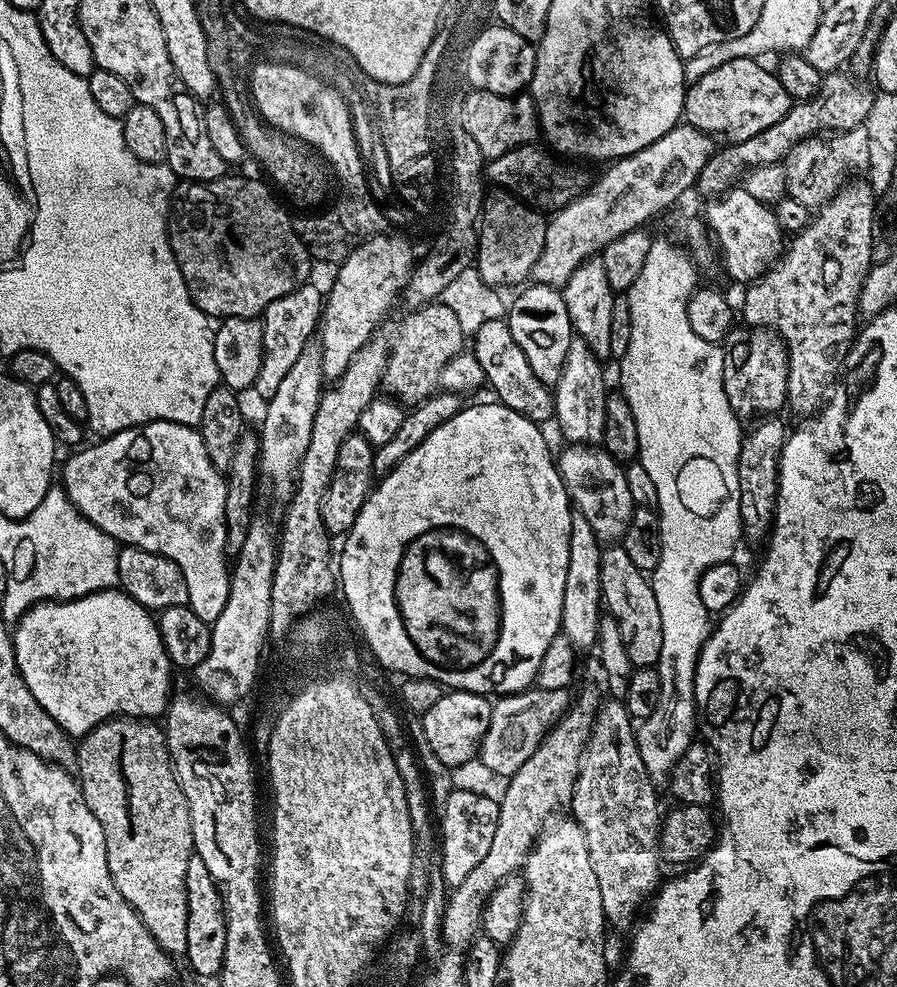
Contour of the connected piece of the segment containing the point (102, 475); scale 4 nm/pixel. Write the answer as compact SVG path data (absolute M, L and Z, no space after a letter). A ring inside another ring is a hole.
M155 420L154 422L150 422L149 424L138 428L127 428L121 432L115 432L113 436L103 437L99 442L101 444L90 445L91 443L89 443L87 446L73 451L76 453L65 462L62 487L64 493L68 495L68 501L70 501L70 503L90 522L94 522L94 526L98 526L98 530L110 534L121 545L141 548L147 552L157 552L158 554L162 554L166 558L173 560L178 566L178 570L182 570L182 574L186 578L188 607L193 608L193 610L196 611L198 618L202 618L202 622L206 622L211 626L211 624L218 618L218 614L222 614L222 606L226 606L228 582L230 579L230 560L225 553L225 548L227 546L227 482L225 473L219 472L214 466L214 462L210 462L210 454L206 454L206 446L202 442L199 431L190 424L179 424L178 422L170 422L169 420Z

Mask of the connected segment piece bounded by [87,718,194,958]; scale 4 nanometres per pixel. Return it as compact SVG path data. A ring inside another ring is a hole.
M113 718L111 720L105 720L103 724L100 724L96 728L91 728L88 731L88 735L90 738L90 756L94 758L94 756L100 756L100 752L104 752L104 756L106 756L106 750L110 752L110 750L116 750L118 746L120 746L120 750L118 750L118 772L120 772L120 776L122 776L122 784L124 784L124 796L126 796L126 816L128 816L128 834L130 834L130 842L126 842L124 844L124 848L120 848L118 852L112 852L112 858L106 858L106 862L110 866L110 878L114 878L114 886L118 886L118 894L122 894L122 898L126 898L126 902L130 902L130 906L135 912L138 914L138 918L142 918L142 922L146 926L146 930L150 930L150 934L154 938L154 942L158 942L158 946L162 951L168 953L169 956L173 958L180 958L184 956L184 951L186 950L186 918L188 917L188 907L186 906L186 866L190 866L190 858L194 854L194 849L192 847L192 827L190 826L190 806L186 802L186 794L182 794L182 786L178 782L178 778L176 777L176 771L172 769L172 759L170 758L170 754L168 753L168 742L164 739L164 733L162 731L161 725L156 722L149 722L144 718Z

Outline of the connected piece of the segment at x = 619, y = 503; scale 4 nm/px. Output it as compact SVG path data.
M567 445L560 456L557 455L557 475L563 480L565 495L569 498L572 506L586 518L590 528L599 538L602 544L614 544L624 537L626 526L632 517L635 508L632 495L630 495L625 467L613 459L603 448L595 445Z

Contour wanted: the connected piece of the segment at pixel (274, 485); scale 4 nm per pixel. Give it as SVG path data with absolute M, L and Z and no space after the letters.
M309 342L306 350L302 350L298 362L294 362L294 366L286 373L286 379L278 386L278 394L274 394L274 398L270 398L263 405L264 421L260 424L260 432L258 431L258 472L262 484L268 487L269 494L280 506L287 505L296 489L300 463L306 454L306 446L310 446L314 414L318 414L325 382L319 343Z

